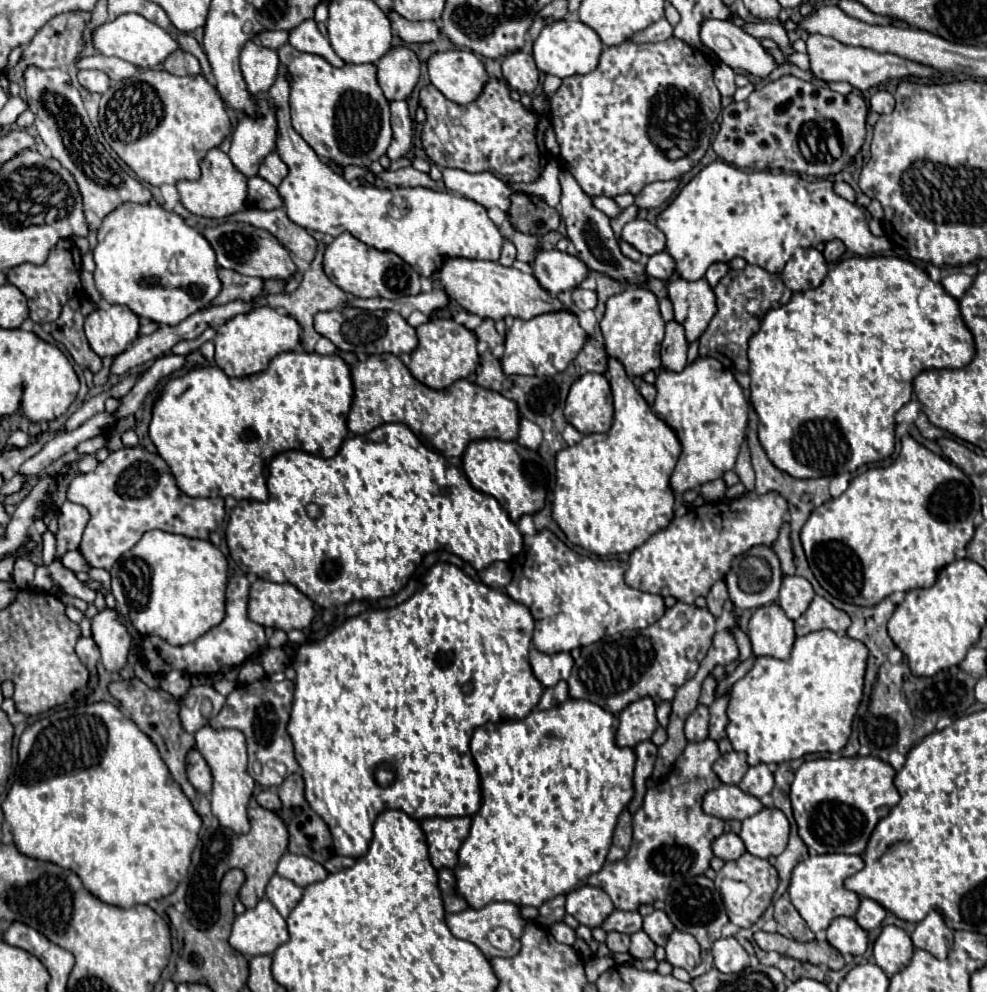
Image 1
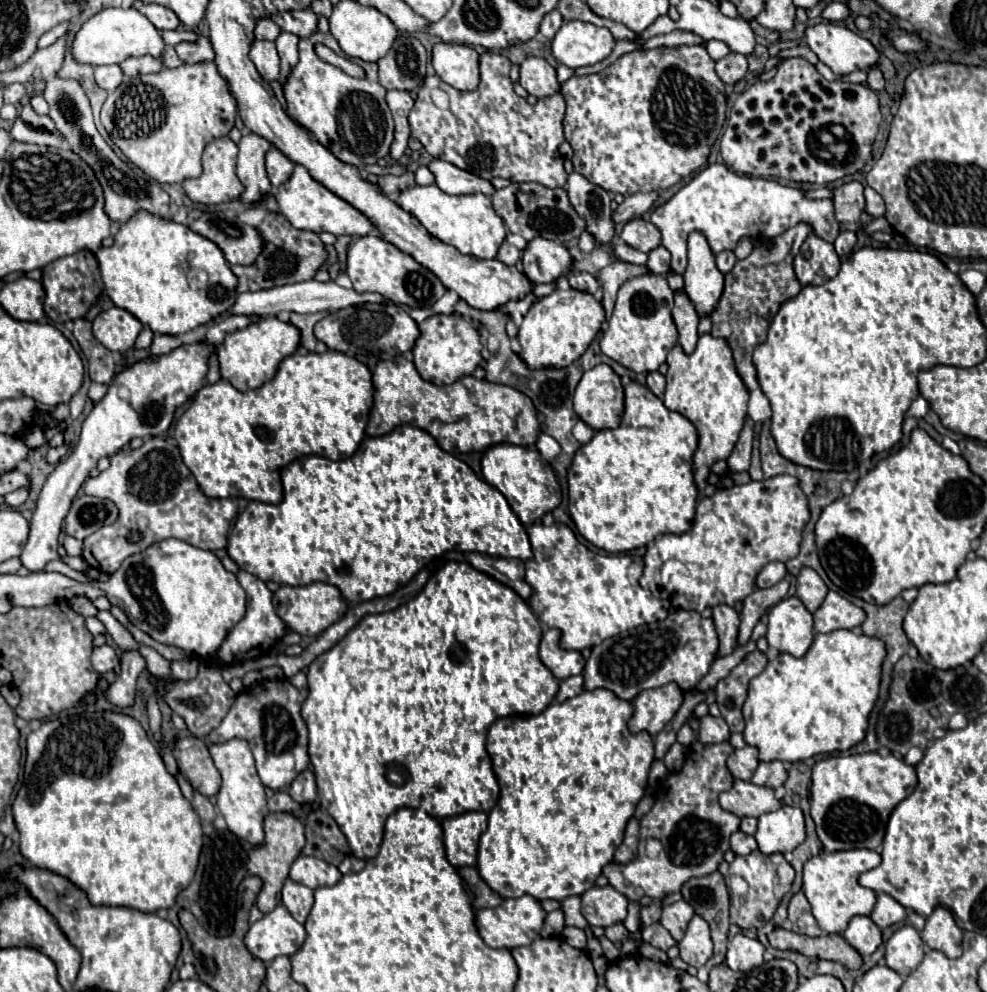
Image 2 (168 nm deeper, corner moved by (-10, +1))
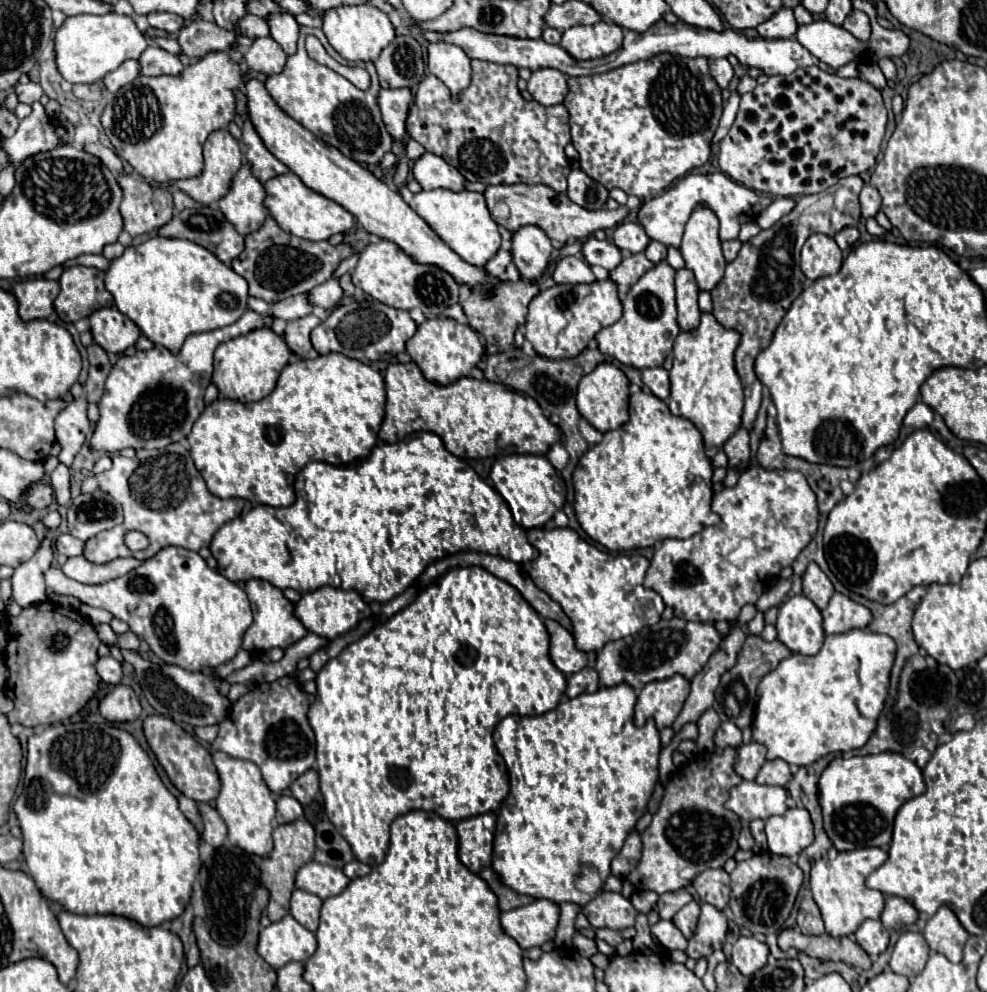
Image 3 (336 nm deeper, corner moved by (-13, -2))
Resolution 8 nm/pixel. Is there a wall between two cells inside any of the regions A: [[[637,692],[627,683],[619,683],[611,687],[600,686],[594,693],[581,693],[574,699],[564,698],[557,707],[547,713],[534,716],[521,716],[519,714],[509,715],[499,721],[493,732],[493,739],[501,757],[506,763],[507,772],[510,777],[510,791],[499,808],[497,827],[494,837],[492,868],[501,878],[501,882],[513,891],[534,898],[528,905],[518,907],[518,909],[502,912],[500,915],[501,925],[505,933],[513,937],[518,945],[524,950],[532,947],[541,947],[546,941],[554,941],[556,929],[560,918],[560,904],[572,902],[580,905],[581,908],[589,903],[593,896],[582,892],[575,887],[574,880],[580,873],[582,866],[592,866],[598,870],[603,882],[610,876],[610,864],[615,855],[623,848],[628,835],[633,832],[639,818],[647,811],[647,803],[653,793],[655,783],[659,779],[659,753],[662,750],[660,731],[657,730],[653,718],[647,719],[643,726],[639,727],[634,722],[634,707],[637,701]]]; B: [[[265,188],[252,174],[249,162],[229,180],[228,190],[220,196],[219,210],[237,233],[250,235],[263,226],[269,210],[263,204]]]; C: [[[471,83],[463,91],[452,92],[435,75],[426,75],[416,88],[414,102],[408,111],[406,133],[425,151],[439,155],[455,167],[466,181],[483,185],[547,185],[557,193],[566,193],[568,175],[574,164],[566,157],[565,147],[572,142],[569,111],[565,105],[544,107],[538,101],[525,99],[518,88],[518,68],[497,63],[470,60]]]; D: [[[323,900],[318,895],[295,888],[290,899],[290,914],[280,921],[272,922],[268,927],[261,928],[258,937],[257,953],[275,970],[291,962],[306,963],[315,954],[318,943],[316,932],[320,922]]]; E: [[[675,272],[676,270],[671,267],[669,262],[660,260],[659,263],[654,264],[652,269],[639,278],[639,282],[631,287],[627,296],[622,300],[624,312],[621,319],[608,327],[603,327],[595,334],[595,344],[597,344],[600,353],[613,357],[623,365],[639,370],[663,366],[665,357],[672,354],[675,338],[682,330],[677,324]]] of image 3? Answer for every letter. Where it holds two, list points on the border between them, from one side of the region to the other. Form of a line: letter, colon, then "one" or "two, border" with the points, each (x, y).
A: two, border (534, 899), (549, 898), (559, 904)
B: one
C: one
D: two, border (289, 914), (302, 924), (315, 934)
E: one

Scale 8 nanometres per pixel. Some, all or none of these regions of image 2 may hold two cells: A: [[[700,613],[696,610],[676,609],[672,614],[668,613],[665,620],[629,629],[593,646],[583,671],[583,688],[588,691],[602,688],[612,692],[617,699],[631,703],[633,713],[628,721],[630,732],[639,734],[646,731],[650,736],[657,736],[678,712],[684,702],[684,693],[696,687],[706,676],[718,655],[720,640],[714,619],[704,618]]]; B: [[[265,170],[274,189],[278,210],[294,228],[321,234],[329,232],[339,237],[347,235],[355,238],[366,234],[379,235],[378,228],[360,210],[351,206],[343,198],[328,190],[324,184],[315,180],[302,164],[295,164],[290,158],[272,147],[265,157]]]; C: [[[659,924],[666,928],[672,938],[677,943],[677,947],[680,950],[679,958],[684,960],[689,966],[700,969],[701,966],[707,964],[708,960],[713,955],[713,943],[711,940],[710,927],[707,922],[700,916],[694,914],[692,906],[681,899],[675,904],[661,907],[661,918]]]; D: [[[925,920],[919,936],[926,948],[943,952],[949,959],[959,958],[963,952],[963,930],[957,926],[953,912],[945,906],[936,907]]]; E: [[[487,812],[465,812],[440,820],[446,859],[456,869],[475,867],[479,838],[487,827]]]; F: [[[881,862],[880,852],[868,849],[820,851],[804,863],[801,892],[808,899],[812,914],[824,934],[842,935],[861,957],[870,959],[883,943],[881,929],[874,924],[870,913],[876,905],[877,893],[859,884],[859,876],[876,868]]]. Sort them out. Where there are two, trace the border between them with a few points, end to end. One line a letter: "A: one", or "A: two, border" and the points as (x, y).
A: two, border (683, 693), (674, 683), (668, 682), (658, 687), (643, 689), (630, 702)
B: two, border (295, 164), (289, 178), (274, 190)
C: two, border (695, 915), (687, 923), (686, 929), (678, 943)
D: one
E: one
F: two, border (869, 915), (854, 915), (841, 934)

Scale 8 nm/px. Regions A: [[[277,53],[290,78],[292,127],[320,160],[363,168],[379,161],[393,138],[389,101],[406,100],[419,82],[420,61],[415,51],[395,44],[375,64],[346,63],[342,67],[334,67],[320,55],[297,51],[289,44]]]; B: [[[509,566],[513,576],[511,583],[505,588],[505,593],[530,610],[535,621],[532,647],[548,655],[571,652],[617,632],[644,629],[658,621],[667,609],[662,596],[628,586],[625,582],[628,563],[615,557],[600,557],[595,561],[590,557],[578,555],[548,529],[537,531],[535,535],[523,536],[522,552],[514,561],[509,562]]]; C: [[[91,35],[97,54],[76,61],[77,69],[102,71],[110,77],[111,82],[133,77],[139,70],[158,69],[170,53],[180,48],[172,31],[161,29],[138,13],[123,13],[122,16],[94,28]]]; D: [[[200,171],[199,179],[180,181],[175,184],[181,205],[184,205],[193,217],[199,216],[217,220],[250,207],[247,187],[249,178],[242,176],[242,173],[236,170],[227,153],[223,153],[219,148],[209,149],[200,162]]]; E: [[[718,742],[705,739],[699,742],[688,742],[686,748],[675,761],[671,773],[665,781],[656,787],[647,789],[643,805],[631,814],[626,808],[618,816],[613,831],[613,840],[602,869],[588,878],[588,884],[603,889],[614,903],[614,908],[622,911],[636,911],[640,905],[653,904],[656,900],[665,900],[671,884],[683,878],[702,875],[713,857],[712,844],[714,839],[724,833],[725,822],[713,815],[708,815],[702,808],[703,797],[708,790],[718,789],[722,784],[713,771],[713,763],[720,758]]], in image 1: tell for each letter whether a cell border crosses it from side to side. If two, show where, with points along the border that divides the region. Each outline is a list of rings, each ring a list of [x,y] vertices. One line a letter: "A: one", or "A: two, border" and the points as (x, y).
A: two, border (375, 64), (377, 84), (388, 102)
B: one
C: two, border (97, 54), (118, 56), (132, 62), (139, 69)
D: one
E: two, border (633, 814), (632, 837), (629, 848), (619, 860), (607, 862)

